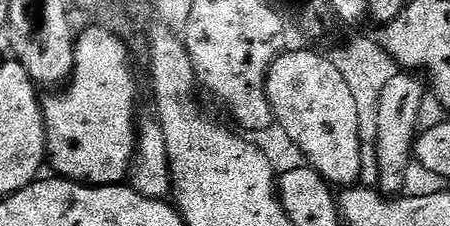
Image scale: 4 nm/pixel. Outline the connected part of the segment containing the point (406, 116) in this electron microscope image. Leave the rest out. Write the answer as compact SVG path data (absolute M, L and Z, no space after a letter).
M398 72L381 93L375 146L377 164L379 165L377 186L384 195L399 196L404 193L408 170L413 163L417 131L421 126L419 113L424 97L424 79L411 72Z

